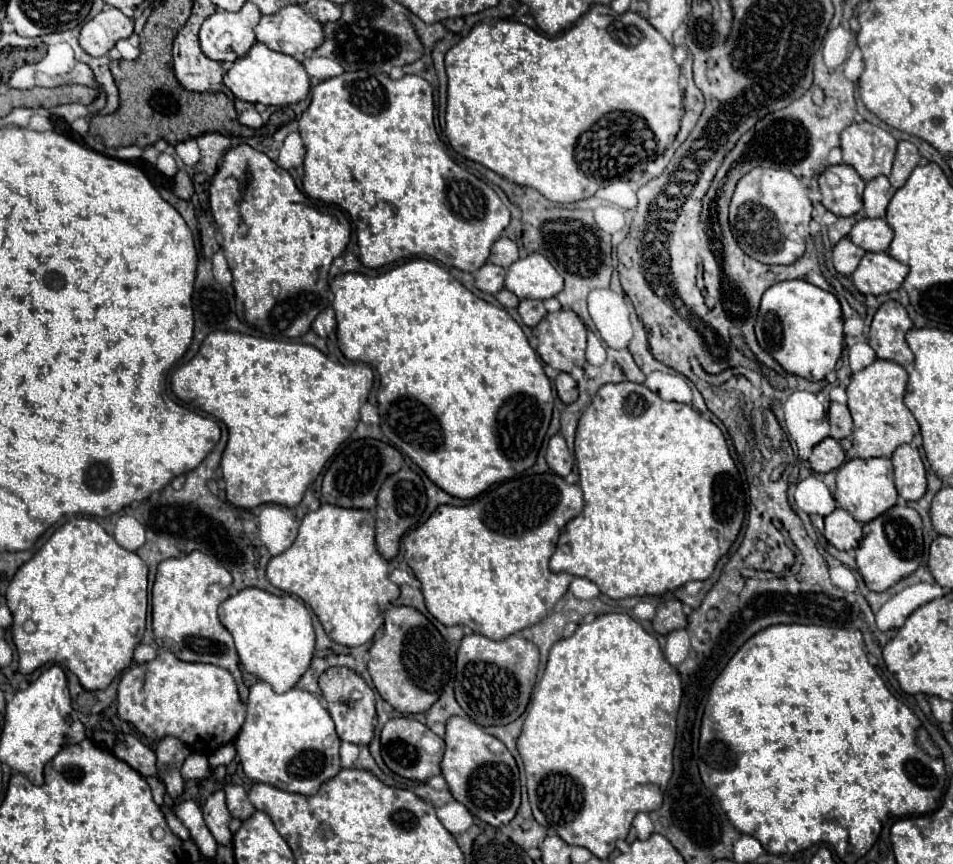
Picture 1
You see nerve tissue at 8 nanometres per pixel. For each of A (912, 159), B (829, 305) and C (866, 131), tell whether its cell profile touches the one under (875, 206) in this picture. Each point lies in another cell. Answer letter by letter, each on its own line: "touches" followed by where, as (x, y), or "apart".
A: touches (891, 183)
B: apart
C: touches (876, 176)

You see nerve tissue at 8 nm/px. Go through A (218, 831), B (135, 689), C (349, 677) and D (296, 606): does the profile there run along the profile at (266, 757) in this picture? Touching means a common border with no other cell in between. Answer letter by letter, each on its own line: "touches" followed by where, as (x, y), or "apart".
A: apart
B: touches (243, 723)
C: touches (333, 722)
D: touches (273, 689)

